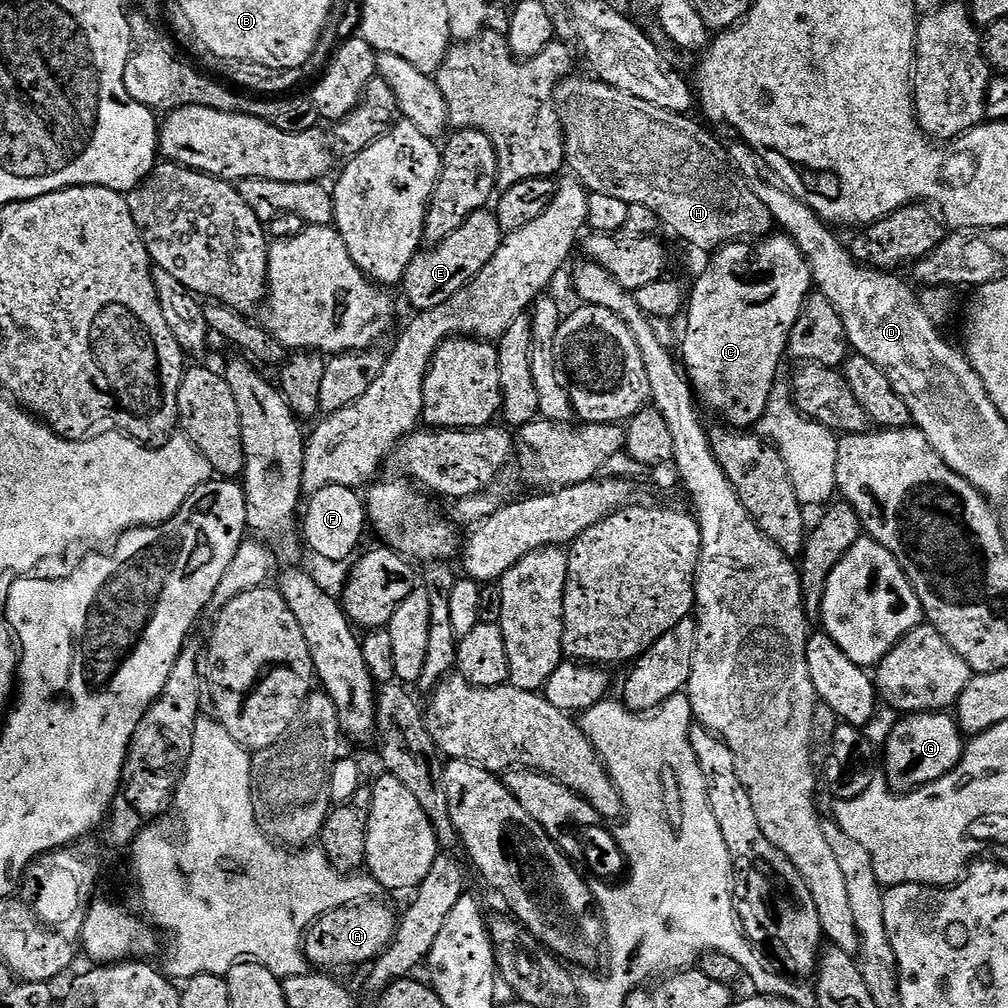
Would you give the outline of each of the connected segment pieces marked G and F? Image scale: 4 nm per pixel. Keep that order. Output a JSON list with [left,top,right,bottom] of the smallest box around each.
[[882,711,965,794],[302,486,367,564]]

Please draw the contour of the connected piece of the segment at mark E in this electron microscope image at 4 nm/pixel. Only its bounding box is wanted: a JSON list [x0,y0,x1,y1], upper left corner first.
[402,208,506,312]

